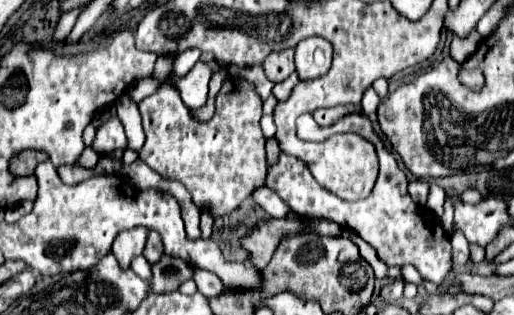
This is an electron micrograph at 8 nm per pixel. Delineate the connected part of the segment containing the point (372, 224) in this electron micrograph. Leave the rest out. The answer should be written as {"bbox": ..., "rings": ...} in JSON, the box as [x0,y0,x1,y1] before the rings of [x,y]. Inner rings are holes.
{"bbox":[268,115,452,285],"rings":[[[348,115],[334,123],[334,131],[344,133],[358,133],[364,139],[368,139],[378,153],[380,159],[380,173],[378,181],[374,185],[374,191],[370,197],[360,201],[344,201],[338,199],[334,193],[328,193],[328,189],[320,187],[312,173],[308,173],[308,167],[304,161],[296,157],[288,157],[286,153],[280,155],[278,165],[268,167],[268,187],[274,189],[300,217],[324,217],[330,221],[336,221],[344,229],[354,229],[364,241],[368,241],[372,247],[376,247],[380,259],[388,265],[412,265],[418,269],[418,273],[440,285],[444,277],[452,269],[452,255],[450,255],[450,239],[446,237],[440,223],[430,223],[436,219],[424,219],[424,209],[418,207],[412,197],[408,195],[408,177],[404,171],[400,171],[396,159],[392,153],[384,147],[382,139],[374,133],[372,123],[366,115]]]}

